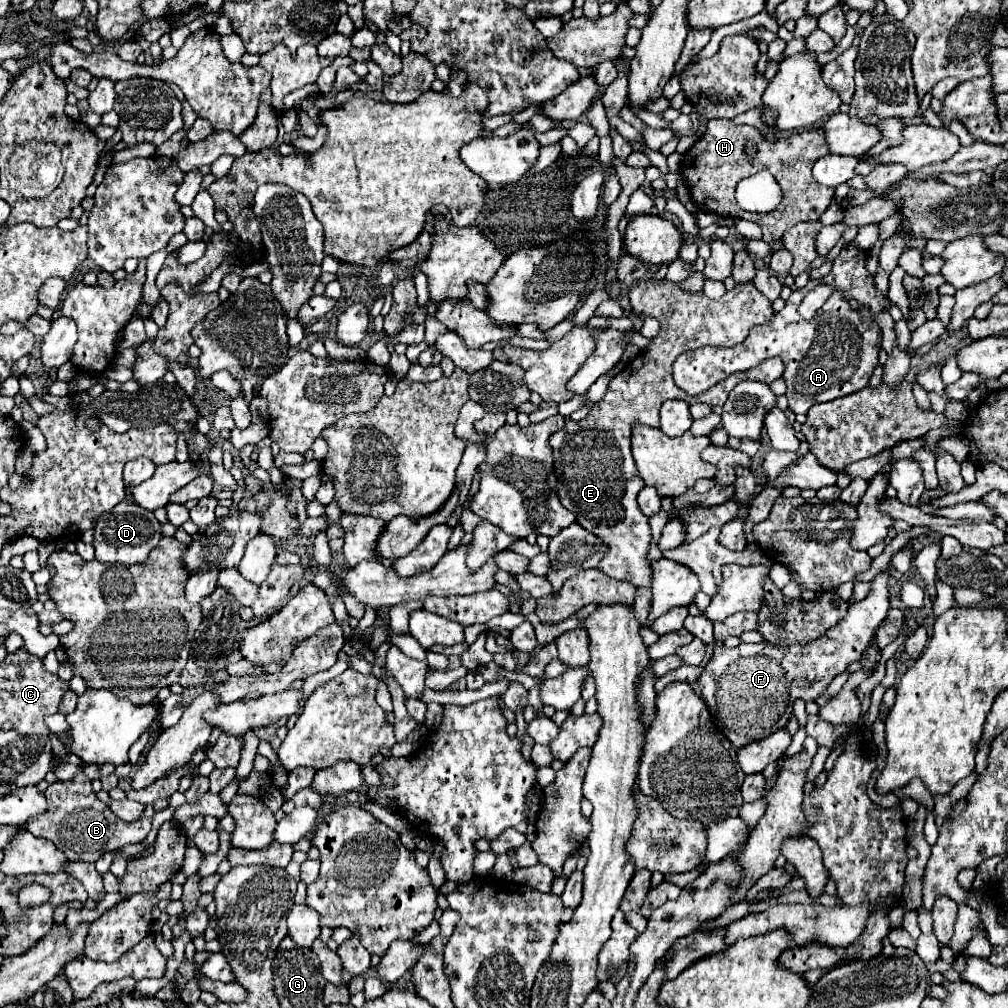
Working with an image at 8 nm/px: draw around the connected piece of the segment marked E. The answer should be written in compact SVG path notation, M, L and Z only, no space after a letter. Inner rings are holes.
M651 279L631 287L629 301L635 315L655 317L659 321L659 333L635 359L631 359L631 363L625 365L619 375L611 379L605 397L593 405L591 413L579 423L567 421L561 431L551 435L549 445L553 449L553 469L557 475L557 495L561 505L573 511L577 523L589 533L597 535L607 547L607 555L599 561L597 569L611 579L631 581L635 587L649 587L651 567L647 563L647 551L651 531L647 517L637 505L637 493L643 489L643 479L639 479L631 455L631 423L659 427L659 407L667 399L683 399L689 405L723 405L729 391L741 381L771 383L779 379L783 373L783 363L761 361L757 367L725 377L721 383L715 383L701 395L687 395L673 381L675 357L705 345L735 347L737 343L743 343L751 327L763 325L771 319L771 301L763 299L755 285L735 287L719 301L713 301L703 293L683 293L677 283Z

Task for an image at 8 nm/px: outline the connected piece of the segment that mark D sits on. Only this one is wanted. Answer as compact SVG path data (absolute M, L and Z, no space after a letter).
M125 499L97 519L97 525L93 529L95 559L101 563L123 563L123 565L143 563L151 547L155 547L155 543L159 543L159 539L163 537L159 527L161 523L155 519L151 511L143 511L141 507L135 507L135 503L127 503Z

